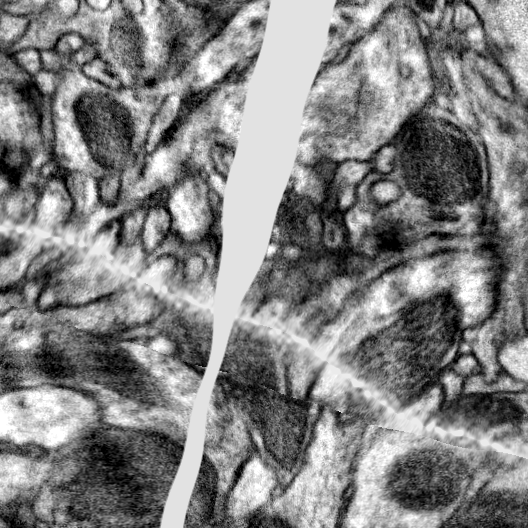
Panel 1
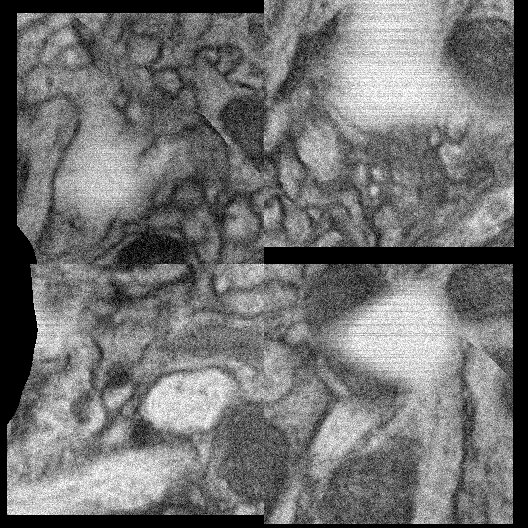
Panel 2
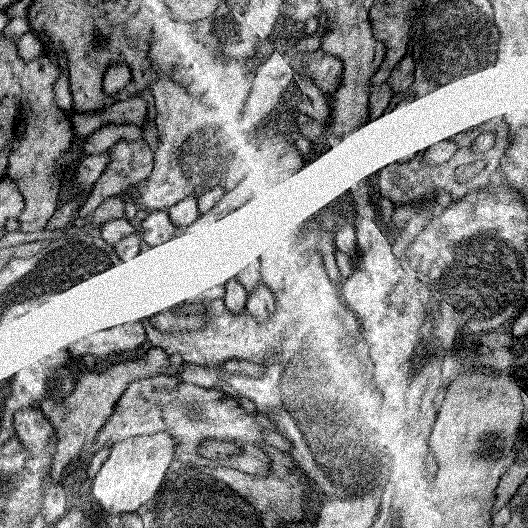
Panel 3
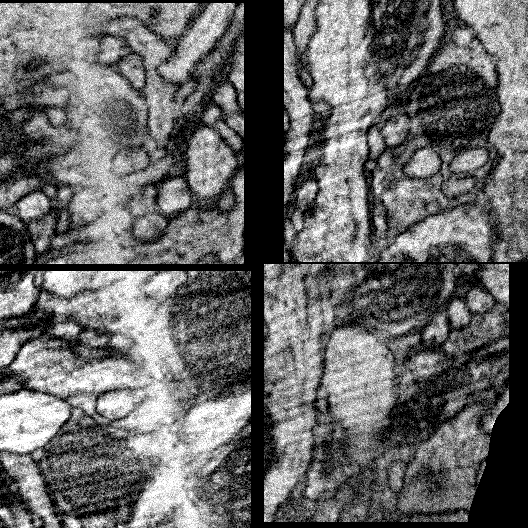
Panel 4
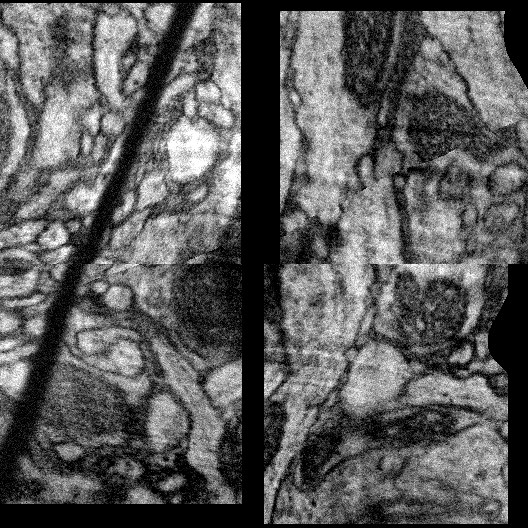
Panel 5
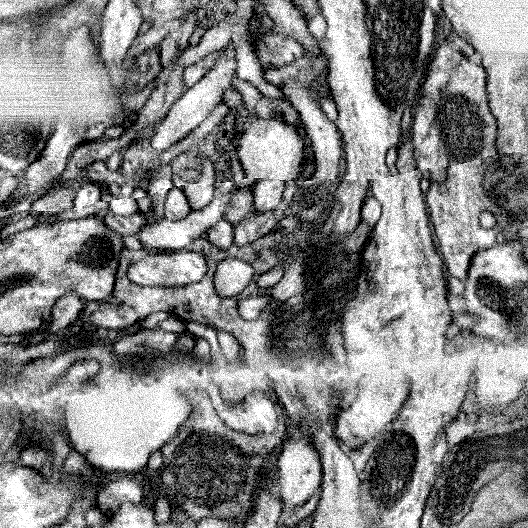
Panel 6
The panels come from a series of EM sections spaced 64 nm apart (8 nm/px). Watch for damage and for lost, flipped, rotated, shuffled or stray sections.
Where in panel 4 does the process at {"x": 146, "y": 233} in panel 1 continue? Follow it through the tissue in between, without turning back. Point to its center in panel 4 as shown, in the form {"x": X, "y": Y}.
{"x": 174, "y": 196}

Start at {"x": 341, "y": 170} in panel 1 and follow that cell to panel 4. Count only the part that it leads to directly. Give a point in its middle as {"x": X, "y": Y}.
{"x": 377, "y": 146}

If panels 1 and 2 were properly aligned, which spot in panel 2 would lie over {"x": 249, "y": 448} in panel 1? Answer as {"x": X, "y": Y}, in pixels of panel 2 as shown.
{"x": 329, "y": 402}

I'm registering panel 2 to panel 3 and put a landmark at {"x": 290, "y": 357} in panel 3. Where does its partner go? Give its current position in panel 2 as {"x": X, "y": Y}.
{"x": 317, "y": 277}

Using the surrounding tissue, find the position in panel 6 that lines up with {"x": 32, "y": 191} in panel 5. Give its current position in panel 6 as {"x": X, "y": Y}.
{"x": 61, "y": 160}

